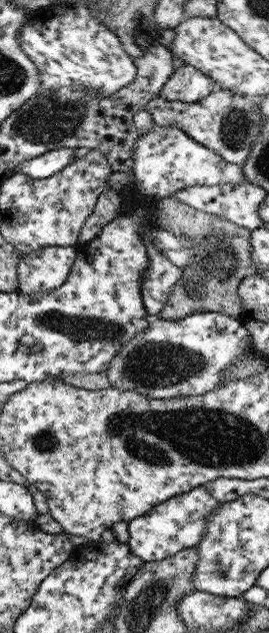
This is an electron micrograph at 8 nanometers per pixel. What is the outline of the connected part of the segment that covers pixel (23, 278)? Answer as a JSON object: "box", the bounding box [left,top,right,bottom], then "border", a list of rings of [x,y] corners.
{"box":[17,246,76,293],"border":[[[42,246],[21,254],[17,289],[23,293],[52,293],[62,287],[76,261],[73,247]]]}

